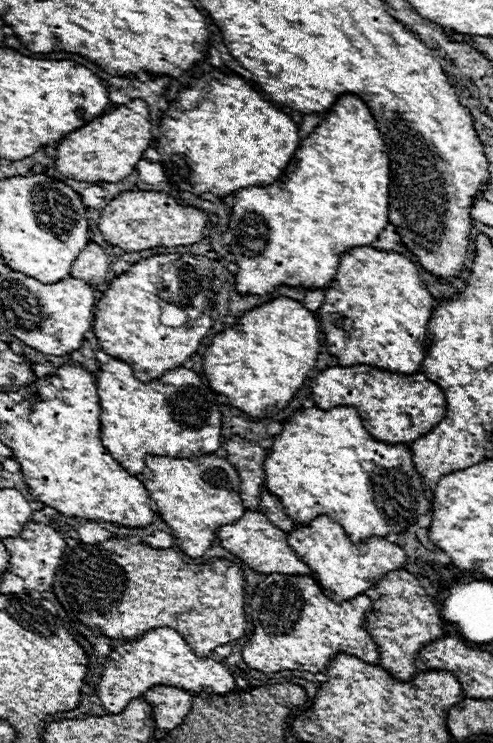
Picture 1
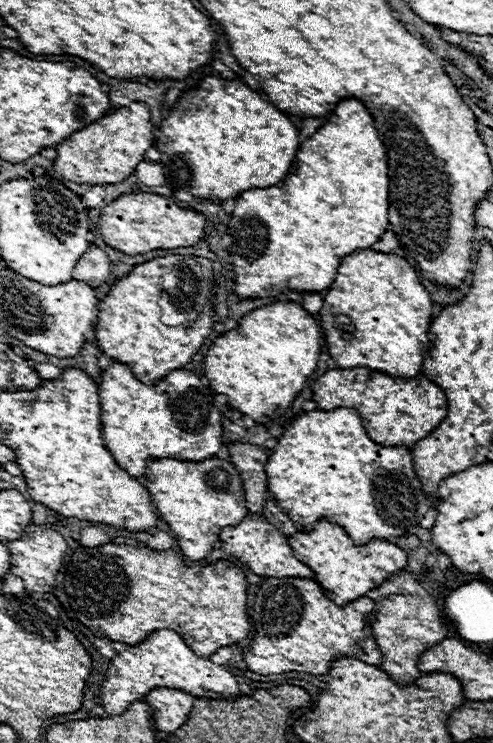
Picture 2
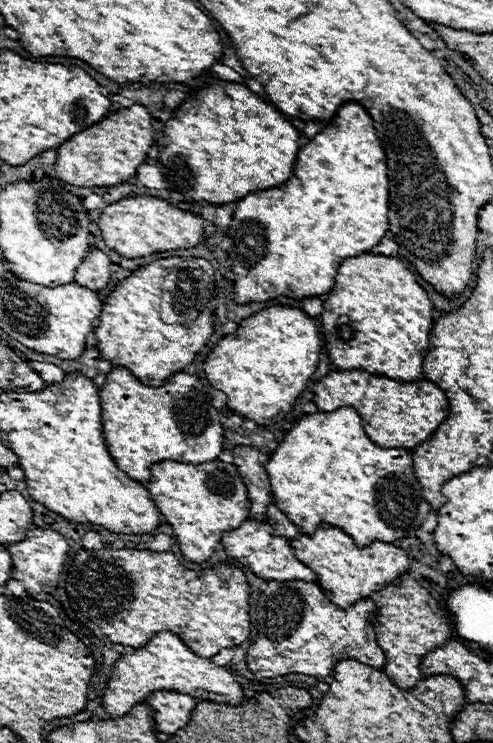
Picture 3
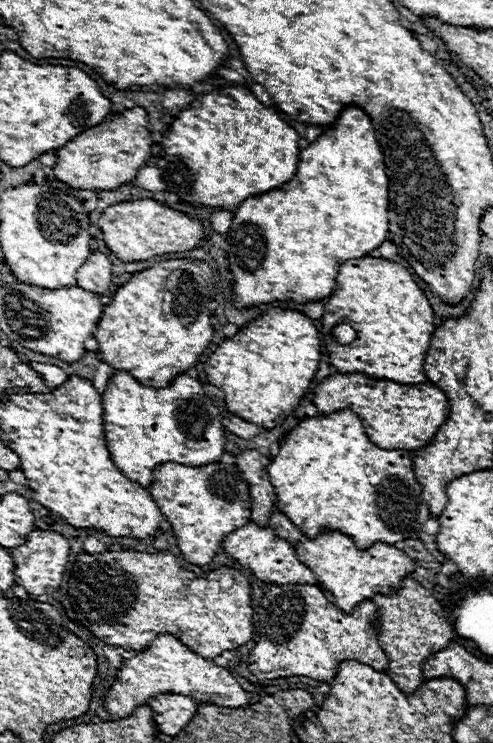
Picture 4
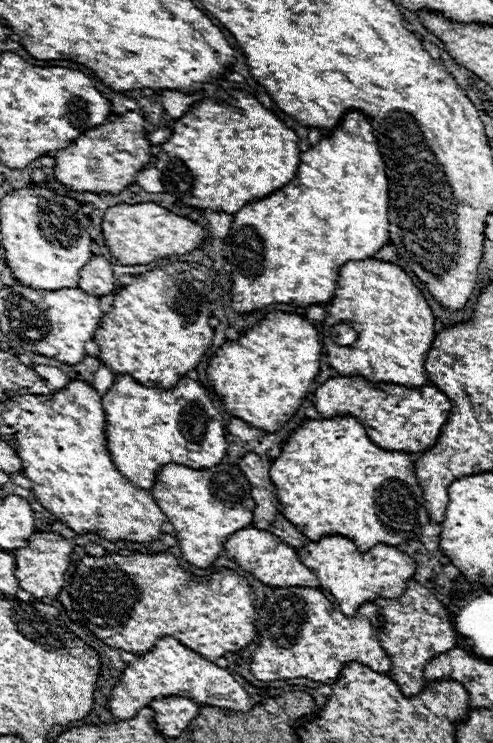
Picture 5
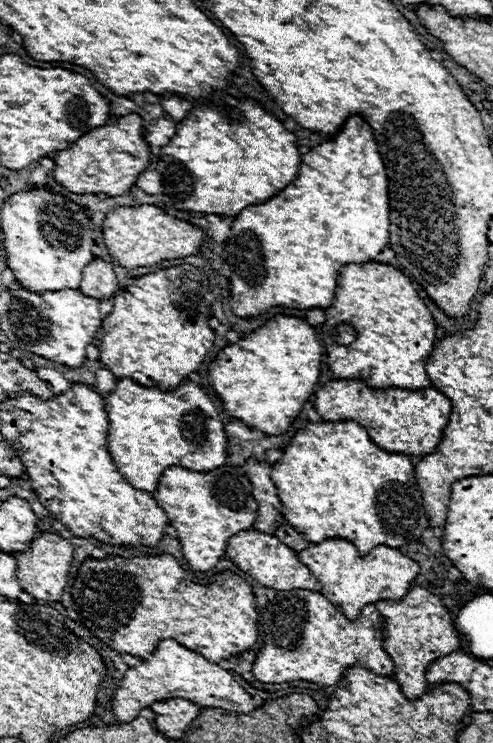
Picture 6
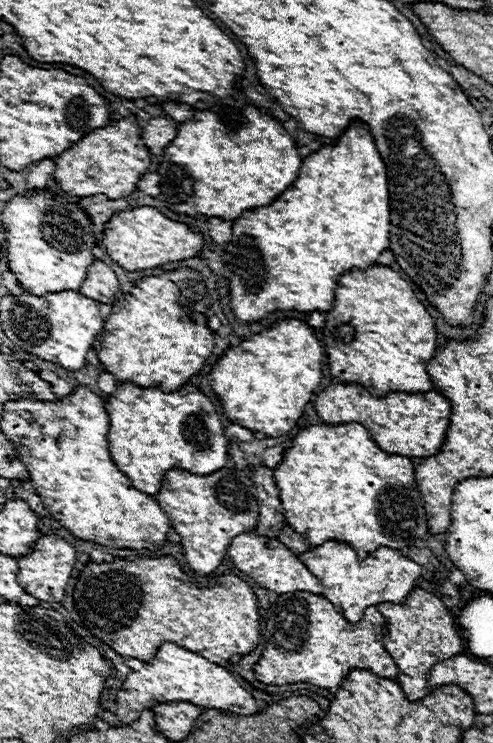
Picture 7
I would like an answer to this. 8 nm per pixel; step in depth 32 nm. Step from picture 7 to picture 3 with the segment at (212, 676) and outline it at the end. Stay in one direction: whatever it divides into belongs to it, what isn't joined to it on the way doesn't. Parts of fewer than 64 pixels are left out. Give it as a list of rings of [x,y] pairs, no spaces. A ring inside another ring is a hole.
[[[158,632],[142,648],[134,648],[130,654],[122,654],[112,666],[110,680],[104,688],[102,706],[110,716],[122,716],[130,706],[144,702],[154,690],[176,690],[190,694],[198,700],[214,700],[238,704],[244,700],[244,692],[236,678],[222,666],[216,666],[212,660],[196,656],[174,632]]]

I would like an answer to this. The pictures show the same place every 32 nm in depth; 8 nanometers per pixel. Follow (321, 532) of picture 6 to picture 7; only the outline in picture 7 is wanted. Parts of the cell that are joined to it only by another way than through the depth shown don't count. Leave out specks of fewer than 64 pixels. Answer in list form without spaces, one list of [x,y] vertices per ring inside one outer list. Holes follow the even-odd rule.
[[[350,422],[350,424],[318,424],[318,426],[310,424],[308,428],[300,430],[296,434],[296,438],[292,440],[292,446],[284,452],[282,462],[274,468],[272,476],[274,476],[274,482],[276,482],[278,490],[280,490],[280,500],[284,504],[286,522],[292,526],[294,532],[302,534],[302,538],[310,546],[320,546],[326,540],[338,540],[338,542],[346,542],[346,544],[354,546],[356,552],[358,552],[358,558],[366,558],[378,546],[388,546],[388,548],[396,548],[396,550],[400,550],[404,546],[410,546],[410,544],[422,540],[426,530],[428,530],[428,520],[426,520],[426,512],[424,512],[424,500],[422,500],[422,494],[420,494],[420,490],[416,486],[416,480],[414,480],[414,464],[412,464],[412,460],[408,456],[394,456],[394,454],[386,454],[384,450],[380,450],[378,444],[374,444],[370,432],[364,426],[356,424],[356,422]]]

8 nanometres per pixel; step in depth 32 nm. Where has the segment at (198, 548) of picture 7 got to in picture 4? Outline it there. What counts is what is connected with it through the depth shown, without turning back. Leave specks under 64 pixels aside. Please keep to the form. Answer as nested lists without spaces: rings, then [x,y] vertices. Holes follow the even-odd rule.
[[[176,462],[158,464],[154,468],[154,480],[148,486],[148,490],[154,496],[154,502],[158,502],[158,508],[162,510],[166,520],[170,522],[182,556],[190,564],[196,564],[196,566],[208,564],[216,556],[216,552],[220,552],[224,536],[232,530],[238,530],[240,526],[244,526],[250,520],[252,500],[248,496],[246,480],[242,478],[240,470],[234,464],[214,462],[212,466],[202,466],[202,468],[200,466],[184,466],[184,464],[176,464]]]

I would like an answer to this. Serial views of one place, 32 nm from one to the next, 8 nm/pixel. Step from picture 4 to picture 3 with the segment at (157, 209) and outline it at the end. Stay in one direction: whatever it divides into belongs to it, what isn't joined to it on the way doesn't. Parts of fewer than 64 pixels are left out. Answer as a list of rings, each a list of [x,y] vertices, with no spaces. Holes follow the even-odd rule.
[[[156,196],[122,198],[114,204],[108,204],[102,210],[98,226],[102,230],[102,238],[106,246],[126,258],[148,256],[152,252],[164,252],[164,250],[192,248],[204,238],[204,218],[202,216],[184,212],[172,206],[168,200],[156,198]]]

